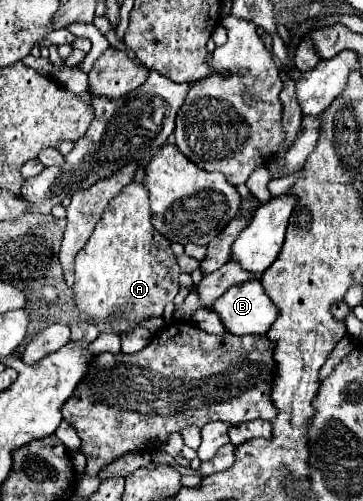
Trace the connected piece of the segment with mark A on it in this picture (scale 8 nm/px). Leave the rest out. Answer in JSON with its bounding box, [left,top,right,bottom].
[75,182,181,332]

